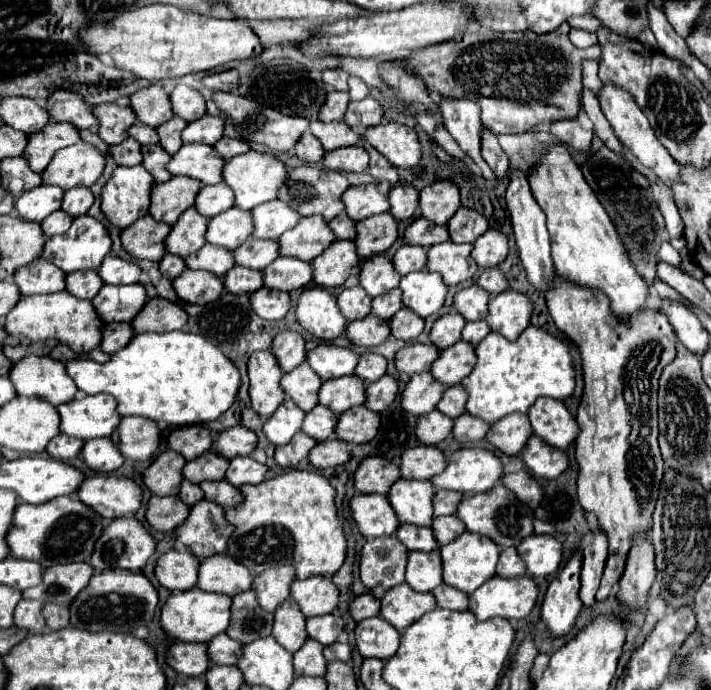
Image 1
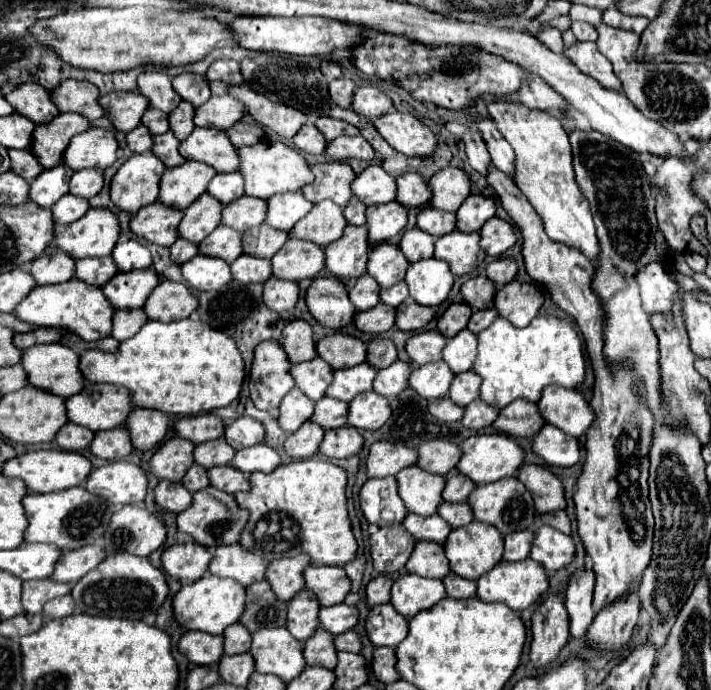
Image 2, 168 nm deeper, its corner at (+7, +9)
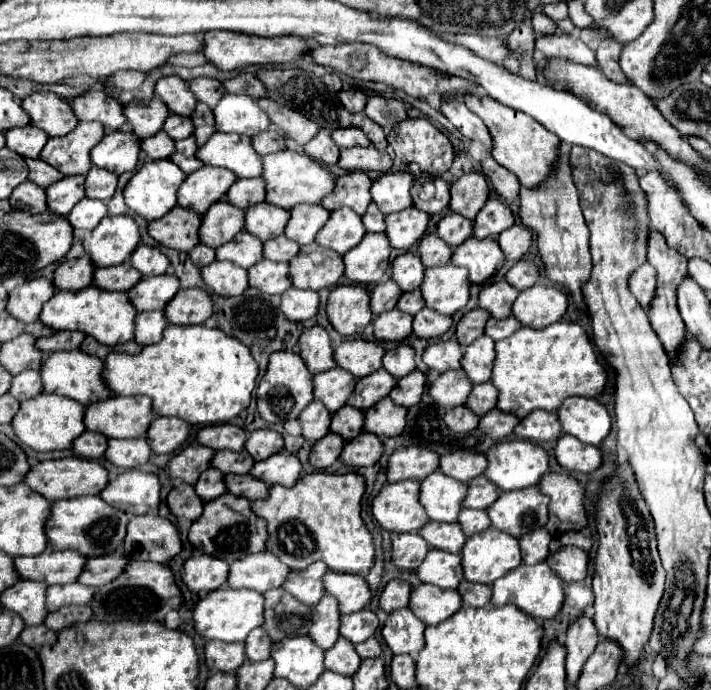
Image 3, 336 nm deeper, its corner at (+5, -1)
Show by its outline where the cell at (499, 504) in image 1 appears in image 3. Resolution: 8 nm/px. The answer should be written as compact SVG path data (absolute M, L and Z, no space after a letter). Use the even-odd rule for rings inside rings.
M537 486L515 490L515 492L501 492L499 500L487 508L491 524L507 532L515 538L529 534L547 524L549 500Z

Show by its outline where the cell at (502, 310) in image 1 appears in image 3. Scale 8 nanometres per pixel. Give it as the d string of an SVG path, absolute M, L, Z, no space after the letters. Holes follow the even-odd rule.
M535 284L519 294L513 304L513 316L529 328L545 328L559 322L569 306L569 296L559 286Z

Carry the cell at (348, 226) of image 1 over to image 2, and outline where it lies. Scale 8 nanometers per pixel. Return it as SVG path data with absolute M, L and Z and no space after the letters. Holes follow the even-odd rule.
M351 198L349 206L343 208L345 220L353 226L363 226L365 224L365 204L359 198Z

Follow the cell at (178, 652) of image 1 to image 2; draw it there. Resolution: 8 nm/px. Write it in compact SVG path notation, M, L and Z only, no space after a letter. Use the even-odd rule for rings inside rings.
M185 632L177 650L197 666L215 666L223 656L223 638L207 632Z

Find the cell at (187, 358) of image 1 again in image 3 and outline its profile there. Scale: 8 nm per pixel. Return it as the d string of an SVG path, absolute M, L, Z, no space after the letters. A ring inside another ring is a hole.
M203 324L167 326L161 342L139 354L111 352L105 360L105 380L115 394L149 396L157 416L177 416L193 426L225 424L239 416L251 402L257 376L259 364L243 342Z

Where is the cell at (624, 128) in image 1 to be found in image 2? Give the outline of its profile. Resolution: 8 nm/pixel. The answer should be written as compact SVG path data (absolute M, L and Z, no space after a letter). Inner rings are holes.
M579 42L573 48L565 48L565 56L571 58L583 74L595 78L603 88L621 92L621 82L613 74L613 66L609 66L609 60L595 48L595 42Z

